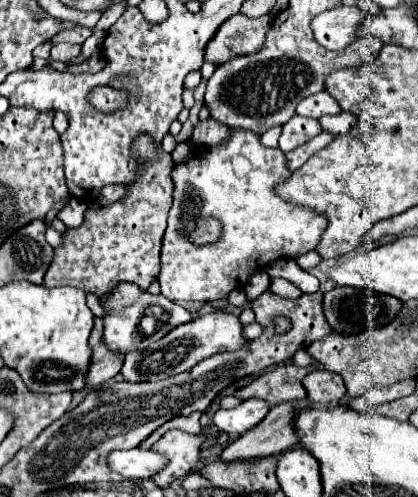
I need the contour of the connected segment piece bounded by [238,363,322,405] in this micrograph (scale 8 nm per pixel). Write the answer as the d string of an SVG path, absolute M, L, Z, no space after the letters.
M294 363L280 365L278 369L268 371L250 381L246 387L238 389L238 399L260 397L270 405L278 405L282 401L304 401L306 389L302 385L302 377L312 369L322 369L322 365L310 367L298 367Z

